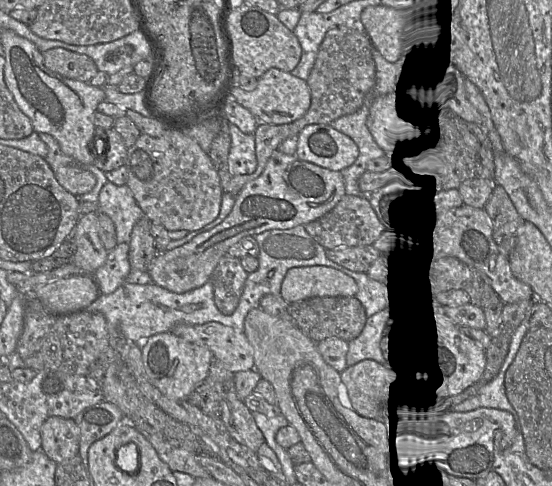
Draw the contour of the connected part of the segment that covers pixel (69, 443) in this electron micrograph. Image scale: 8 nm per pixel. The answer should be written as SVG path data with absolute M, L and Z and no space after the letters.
M51 416L40 428L41 449L56 464L78 454L79 429L73 419Z

